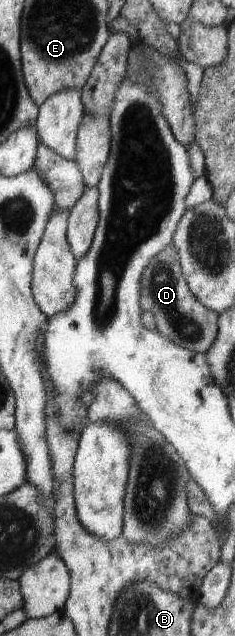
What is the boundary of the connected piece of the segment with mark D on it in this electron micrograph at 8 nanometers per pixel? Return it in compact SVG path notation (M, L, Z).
M172 244L156 254L144 268L140 276L139 306L142 313L148 312L154 318L155 331L180 348L200 354L206 354L212 348L218 334L217 314L203 306L190 292Z

